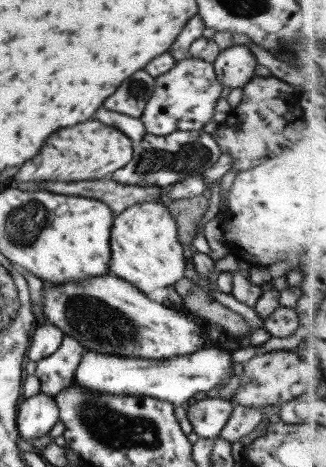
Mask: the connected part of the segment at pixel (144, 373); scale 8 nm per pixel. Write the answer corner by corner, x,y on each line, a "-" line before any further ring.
215,345
205,347
194,354
151,361
139,358
115,357
87,350
78,363
72,382
87,392
105,392
111,396
147,396
178,405
189,403
197,392
205,392
213,387
220,388
222,381
231,377
230,353

